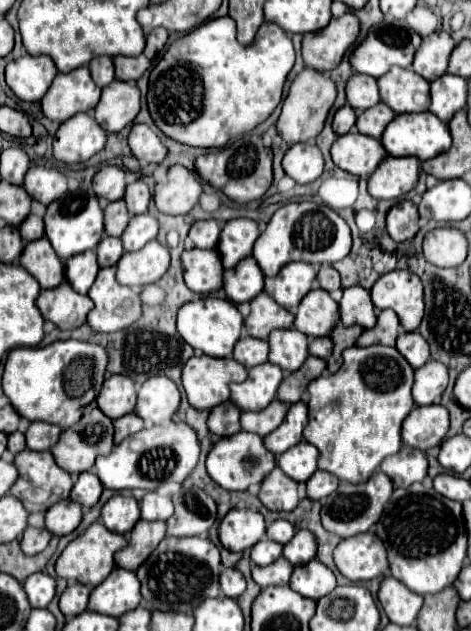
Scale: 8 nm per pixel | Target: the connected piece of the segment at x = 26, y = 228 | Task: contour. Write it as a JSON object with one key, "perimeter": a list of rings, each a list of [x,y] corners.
{"perimeter":[[[29,214],[25,218],[25,222],[21,224],[21,234],[23,234],[23,240],[25,242],[31,242],[31,240],[37,240],[45,234],[45,228],[43,228],[43,218],[35,216],[35,214]]]}

